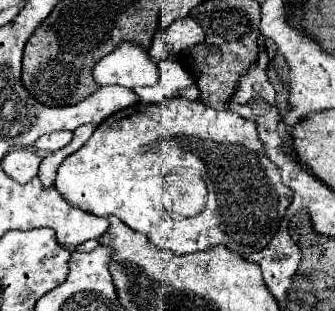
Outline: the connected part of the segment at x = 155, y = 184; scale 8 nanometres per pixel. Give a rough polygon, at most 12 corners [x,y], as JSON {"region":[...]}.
{"region":[[183,97],[57,169],[177,255],[265,247],[293,199],[253,121]]}

